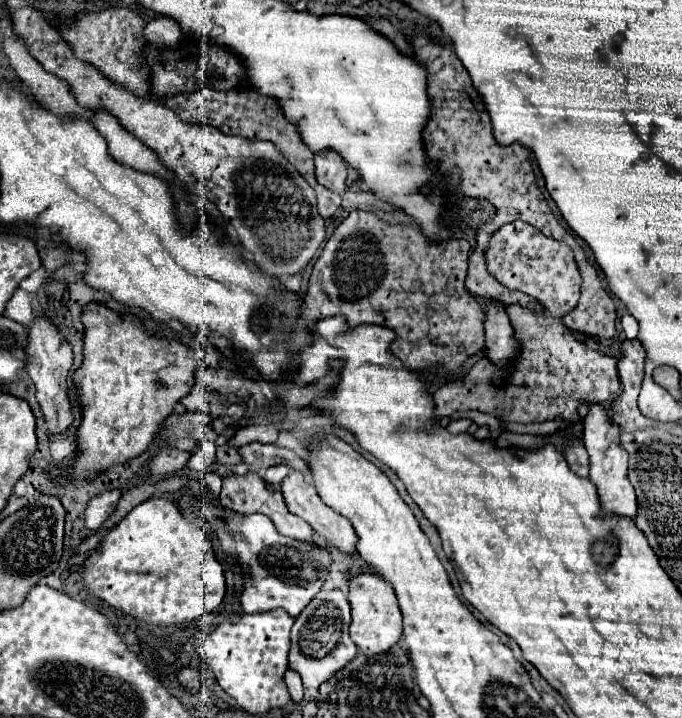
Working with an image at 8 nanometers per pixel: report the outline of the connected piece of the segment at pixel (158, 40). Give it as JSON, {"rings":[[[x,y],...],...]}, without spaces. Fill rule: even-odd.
{"rings":[[[156,18],[152,20],[146,30],[144,30],[144,36],[146,36],[146,42],[150,44],[156,44],[156,46],[162,46],[162,48],[174,48],[178,46],[178,42],[182,40],[182,30],[178,26],[178,22],[174,18]]]}

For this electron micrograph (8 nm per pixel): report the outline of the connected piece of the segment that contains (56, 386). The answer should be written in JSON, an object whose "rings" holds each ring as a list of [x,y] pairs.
{"rings":[[[36,318],[34,324],[28,330],[28,366],[26,372],[36,384],[36,398],[38,404],[46,416],[48,424],[48,434],[60,434],[72,424],[72,412],[70,412],[70,402],[66,396],[66,374],[72,366],[72,348],[68,342],[60,336],[60,332],[50,324],[46,318]]]}

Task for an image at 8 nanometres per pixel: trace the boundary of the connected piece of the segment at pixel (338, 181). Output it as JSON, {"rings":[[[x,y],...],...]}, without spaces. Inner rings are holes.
{"rings":[[[320,150],[314,154],[316,162],[316,178],[322,186],[342,194],[346,188],[346,162],[338,152]]]}

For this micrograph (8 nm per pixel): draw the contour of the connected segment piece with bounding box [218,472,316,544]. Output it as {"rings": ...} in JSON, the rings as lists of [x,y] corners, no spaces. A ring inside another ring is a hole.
{"rings":[[[248,472],[248,474],[244,474],[244,476],[236,476],[236,474],[226,476],[224,482],[222,482],[222,492],[220,492],[218,500],[220,500],[220,504],[224,504],[226,508],[236,510],[236,512],[240,512],[240,514],[252,514],[252,512],[266,514],[266,516],[274,522],[274,526],[276,526],[276,530],[278,530],[280,534],[284,534],[284,536],[288,536],[288,538],[294,538],[294,540],[304,540],[304,542],[314,542],[314,544],[316,544],[316,540],[312,538],[312,536],[316,536],[316,532],[312,530],[312,526],[306,524],[302,518],[294,516],[294,514],[288,510],[288,506],[284,504],[282,492],[280,492],[278,488],[266,484],[264,478],[258,476],[256,472]]]}

